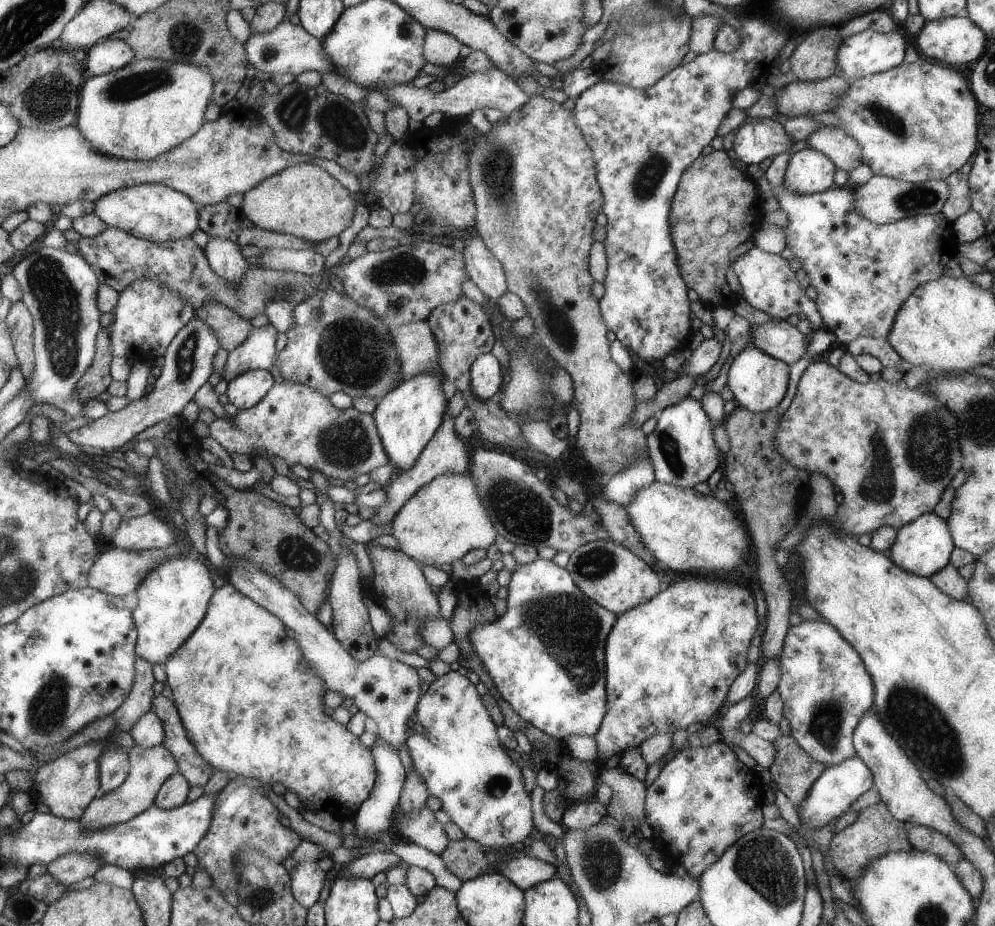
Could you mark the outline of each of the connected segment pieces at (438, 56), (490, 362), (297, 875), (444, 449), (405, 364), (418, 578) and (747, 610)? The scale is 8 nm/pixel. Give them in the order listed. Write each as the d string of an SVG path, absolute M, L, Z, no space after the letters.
M426 29L422 44L422 53L426 62L435 66L447 66L457 60L461 43L450 34Z
M491 353L479 355L470 366L470 391L481 400L489 400L501 390L501 365Z
M316 862L296 863L290 874L290 889L295 900L307 909L315 904L324 876L325 871L318 868Z
M447 415L442 418L442 424L438 426L437 432L427 441L425 448L419 453L414 465L406 471L394 473L389 484L384 489L385 504L378 508L377 513L369 521L373 524L386 524L391 522L395 513L401 508L402 504L413 497L421 486L433 481L435 477L445 473L463 473L470 465L470 455L467 446L459 439L459 435L454 431L454 418Z
M425 320L405 323L391 329L393 344L401 360L401 377L397 385L411 377L441 372L438 365L438 345Z
M367 543L364 548L372 562L370 597L392 618L391 631L383 637L398 649L415 653L415 649L423 644L417 632L418 624L423 619L440 617L437 598L429 589L430 584L419 566L404 552Z
M685 576L684 580L675 580L673 584L669 585L665 590L659 591L654 597L651 597L649 601L644 602L642 605L637 605L633 609L629 609L627 612L620 614L617 616L617 620L613 628L610 630L609 636L606 638L606 646L605 646L605 667L606 667L606 702L607 702L607 710L605 716L602 718L602 722L599 725L599 728L595 734L593 734L593 740L596 744L596 758L593 762L597 762L597 759L607 761L611 756L617 756L618 754L622 754L623 751L627 749L635 749L639 747L641 742L645 739L653 736L653 734L673 734L677 728L686 728L689 726L691 722L699 722L700 724L706 724L707 720L717 712L717 708L725 702L725 696L727 696L727 690L730 690L729 684L734 682L735 677L738 676L739 673L745 669L745 652L747 652L747 646L749 646L749 640L751 640L751 636L753 636L753 632L755 632L755 628L757 628L757 616L755 616L755 606L753 606L753 596L751 596L751 592L749 590L745 590L743 586L737 586L737 584L731 584L731 582L727 582L727 580L721 579L713 579L707 576Z

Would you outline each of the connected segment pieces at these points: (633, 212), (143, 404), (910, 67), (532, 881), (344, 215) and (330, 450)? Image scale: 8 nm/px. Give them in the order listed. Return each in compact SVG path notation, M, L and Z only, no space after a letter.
M747 13L741 20L743 28L738 32L740 45L730 53L711 49L696 55L687 64L676 66L653 85L644 89L634 89L611 81L597 81L586 88L574 100L572 113L574 122L582 131L583 138L590 145L597 179L602 186L602 211L607 223L605 239L602 241L607 257L607 268L602 286L604 294L599 299L602 315L607 328L615 338L633 352L641 367L649 372L649 365L662 360L676 351L689 334L689 300L687 288L681 278L676 252L669 234L668 212L671 199L681 173L693 162L705 144L717 136L717 130L725 114L732 108L733 96L749 82L767 72L776 64L771 64L777 50L785 42L785 30L775 28L763 16Z
M193 316L179 329L165 348L162 356L164 363L150 392L128 402L121 410L109 411L100 419L75 429L75 432L69 432L69 438L75 444L101 448L106 452L124 450L130 445L135 434L153 426L159 420L169 419L173 415L180 416L183 406L193 398L198 388L211 376L212 358L219 348L217 338L210 327L207 327L197 316Z
M919 57L912 63L854 80L831 112L841 120L837 127L860 144L863 164L875 175L900 181L944 180L967 162L977 142L977 100L970 86L963 76L945 65L939 66L933 64L933 60L929 62Z
M510 856L509 860L499 868L499 873L525 892L529 887L556 876L556 868L534 857L513 858Z
M299 163L272 174L242 194L240 209L255 226L318 243L349 226L354 212L350 191L317 165Z
M282 377L275 379L273 386L267 390L261 401L248 409L237 409L234 417L213 419L207 426L209 436L218 442L227 453L236 452L252 458L250 450L259 448L266 454L277 456L288 466L301 465L309 472L320 472L326 479L337 478L349 485L359 474L368 474L370 470L388 463L388 456L382 446L382 439L373 415L357 411L354 407L339 410L335 408L327 395L308 386L289 382Z

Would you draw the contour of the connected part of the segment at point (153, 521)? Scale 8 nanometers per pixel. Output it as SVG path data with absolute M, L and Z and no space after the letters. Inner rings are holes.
M152 512L124 518L111 544L128 551L162 549L173 545L173 530L167 522L160 520Z

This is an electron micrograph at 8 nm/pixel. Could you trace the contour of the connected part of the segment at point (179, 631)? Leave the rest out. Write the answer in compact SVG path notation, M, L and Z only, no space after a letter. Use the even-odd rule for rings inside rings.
M174 554L147 574L135 590L137 603L132 613L134 625L138 627L137 653L152 665L162 666L198 628L214 594L207 568L195 558Z

